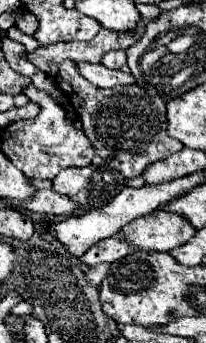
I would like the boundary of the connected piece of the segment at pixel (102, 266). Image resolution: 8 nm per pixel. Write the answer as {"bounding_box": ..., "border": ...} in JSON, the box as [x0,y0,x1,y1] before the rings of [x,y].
{"bounding_box":[85,263,109,287],"border":[[[99,263],[95,267],[87,267],[85,271],[87,271],[87,279],[91,281],[91,285],[99,287],[103,277],[105,277],[105,273],[107,273],[107,269],[109,269],[109,263]]]}

